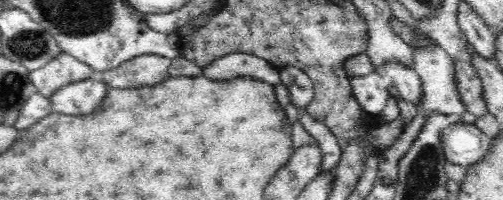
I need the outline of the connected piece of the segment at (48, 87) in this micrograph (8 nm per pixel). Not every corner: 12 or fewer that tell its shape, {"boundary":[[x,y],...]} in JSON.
{"boundary":[[60,52],[29,71],[35,90],[49,98],[64,84],[96,75]]}

